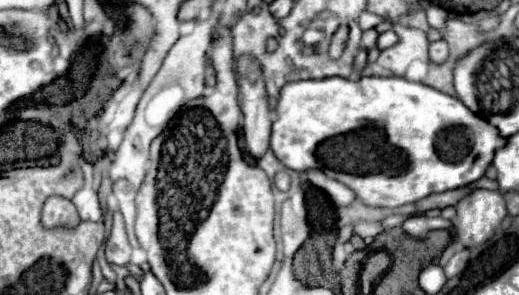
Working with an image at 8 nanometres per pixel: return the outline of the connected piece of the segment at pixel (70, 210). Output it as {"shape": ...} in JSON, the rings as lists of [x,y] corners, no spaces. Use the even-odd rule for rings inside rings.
{"shape":[[[52,196],[44,204],[42,222],[44,222],[46,228],[54,228],[54,226],[76,226],[80,222],[80,218],[78,218],[76,206],[70,200]]]}

